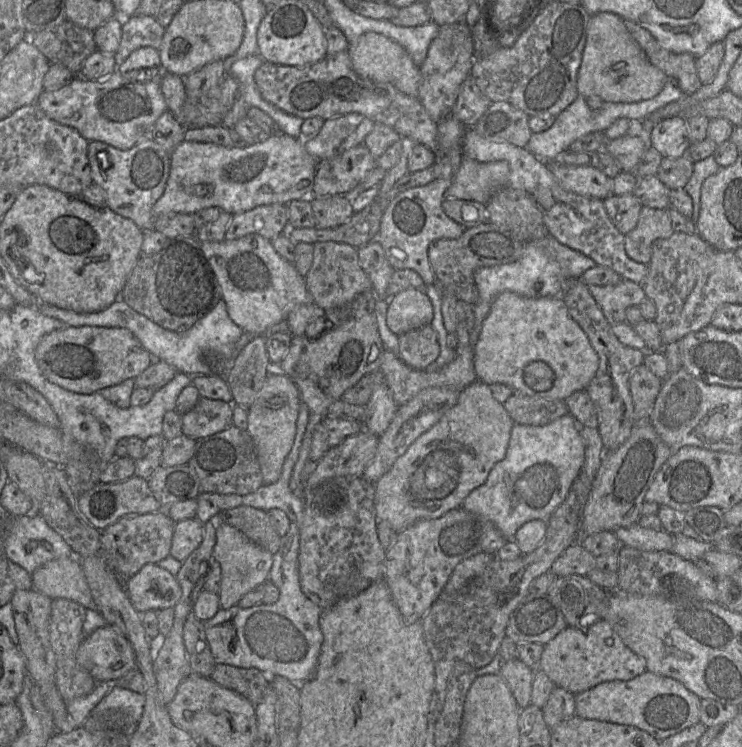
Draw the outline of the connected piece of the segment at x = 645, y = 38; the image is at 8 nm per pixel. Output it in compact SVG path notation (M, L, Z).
M631 20L624 22L650 63L662 70L669 80L675 81L683 94L692 94L702 87L695 67L695 56L666 50L647 29Z

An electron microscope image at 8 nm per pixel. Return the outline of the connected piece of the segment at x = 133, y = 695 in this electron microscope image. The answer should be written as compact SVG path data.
M113 684L109 693L94 707L92 714L100 714L108 710L120 711L130 721L130 728L135 729L142 717L144 705L143 694Z

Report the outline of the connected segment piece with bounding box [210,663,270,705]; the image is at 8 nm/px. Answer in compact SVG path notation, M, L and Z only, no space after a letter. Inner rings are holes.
M218 663L210 679L230 689L252 704L258 704L270 687L270 678L256 668L239 668Z

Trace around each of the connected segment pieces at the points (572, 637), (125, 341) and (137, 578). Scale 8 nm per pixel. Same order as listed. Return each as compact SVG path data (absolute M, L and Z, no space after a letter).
M599 619L587 628L567 626L560 631L553 639L544 645L537 667L556 685L573 694L577 694L605 681L630 680L646 671L646 661L624 644L608 621Z
M67 326L39 341L35 360L49 382L71 392L92 394L127 379L135 379L153 363L154 358L127 329Z
M146 564L125 580L128 597L139 613L174 608L182 596L174 575L158 564Z

